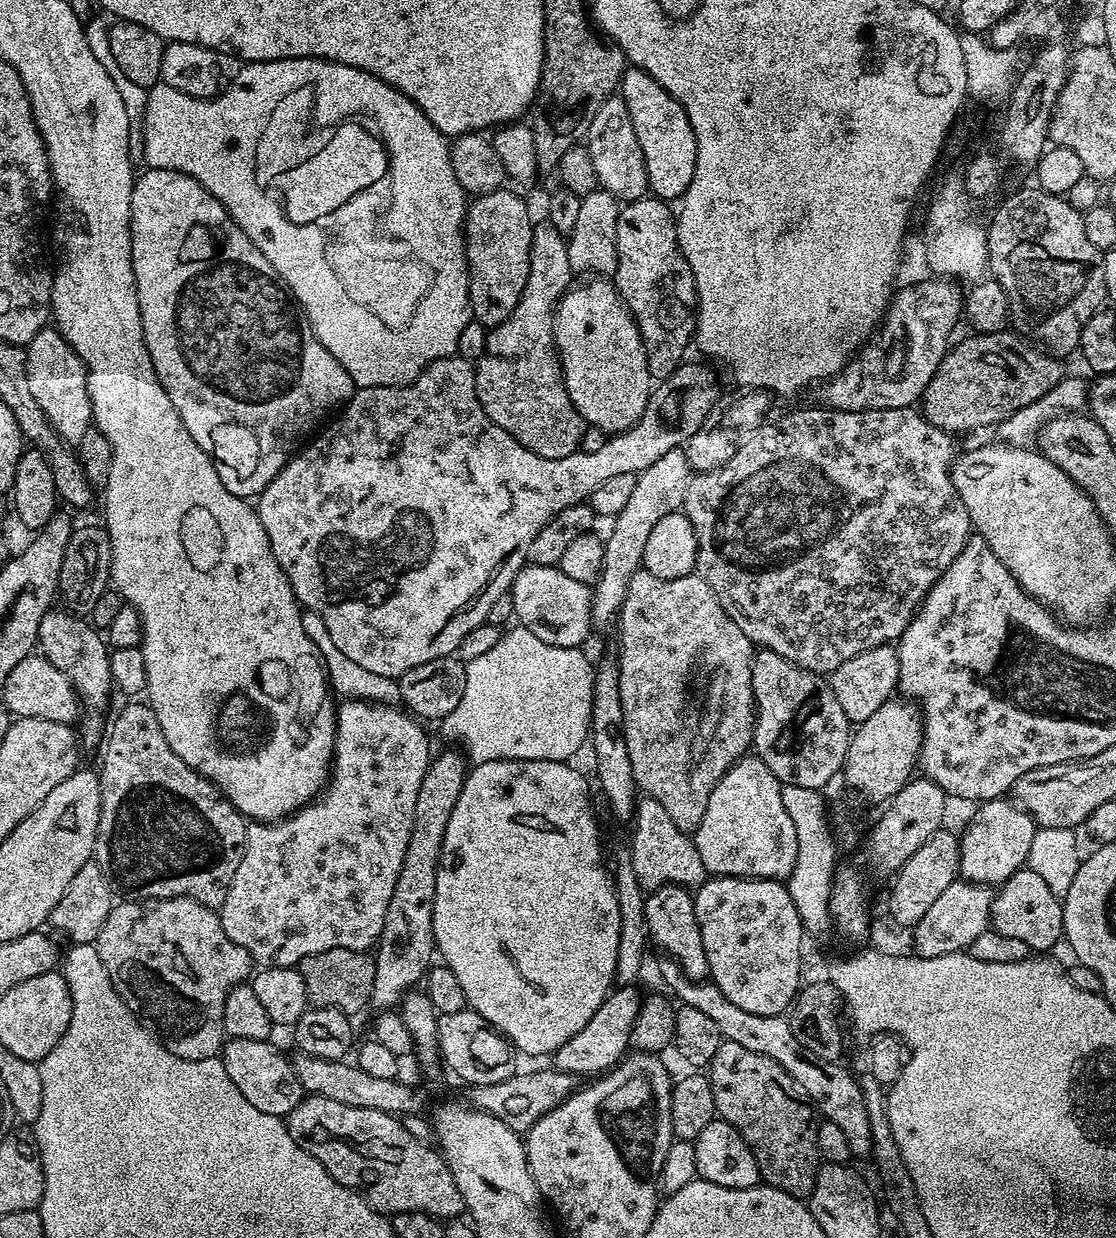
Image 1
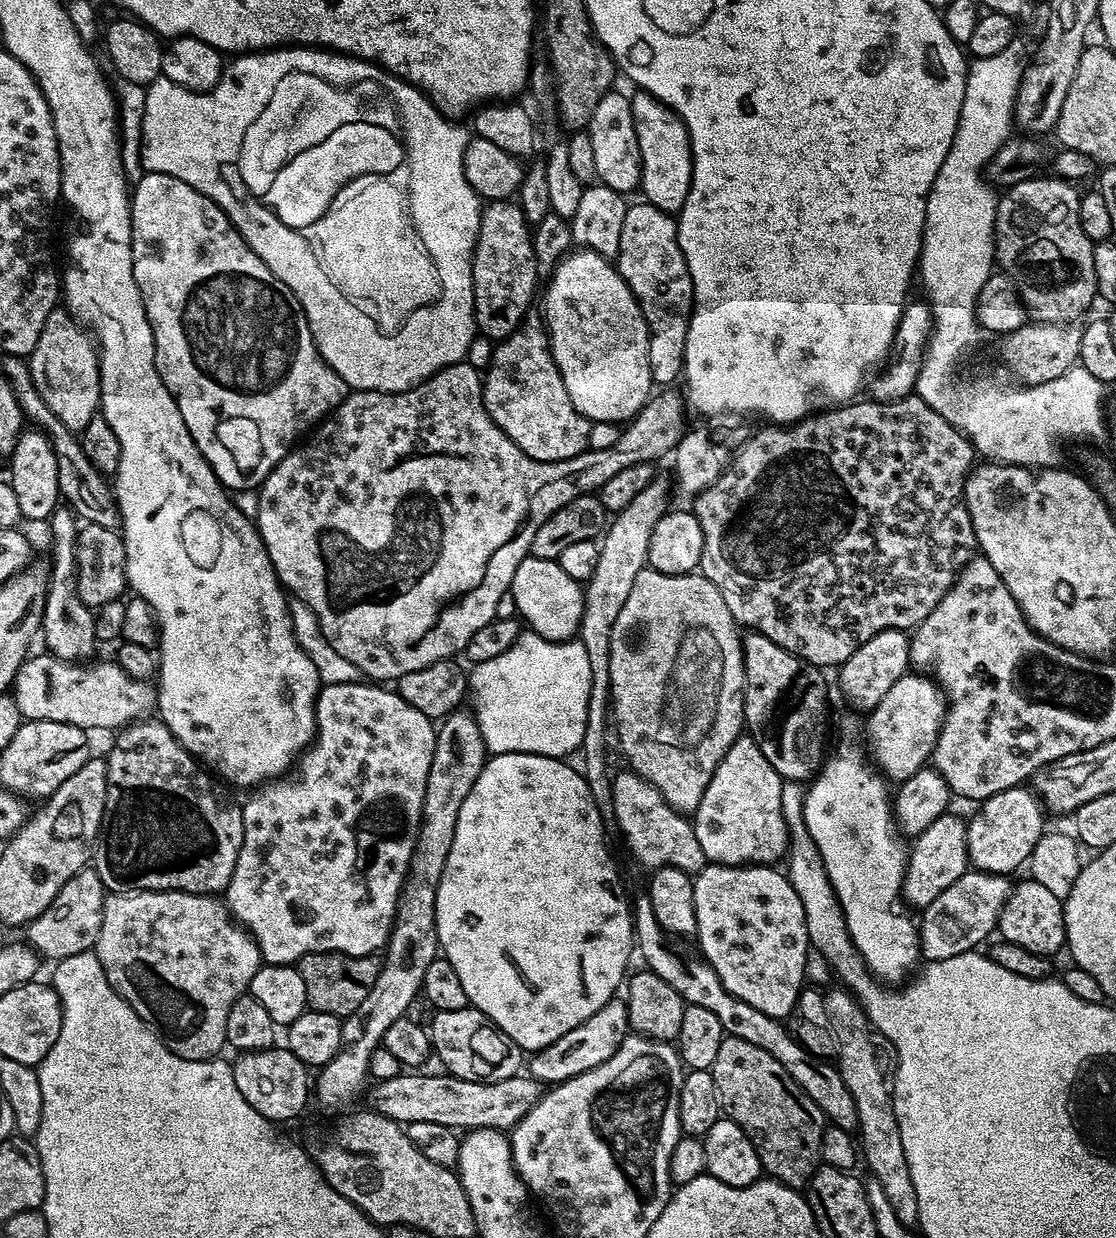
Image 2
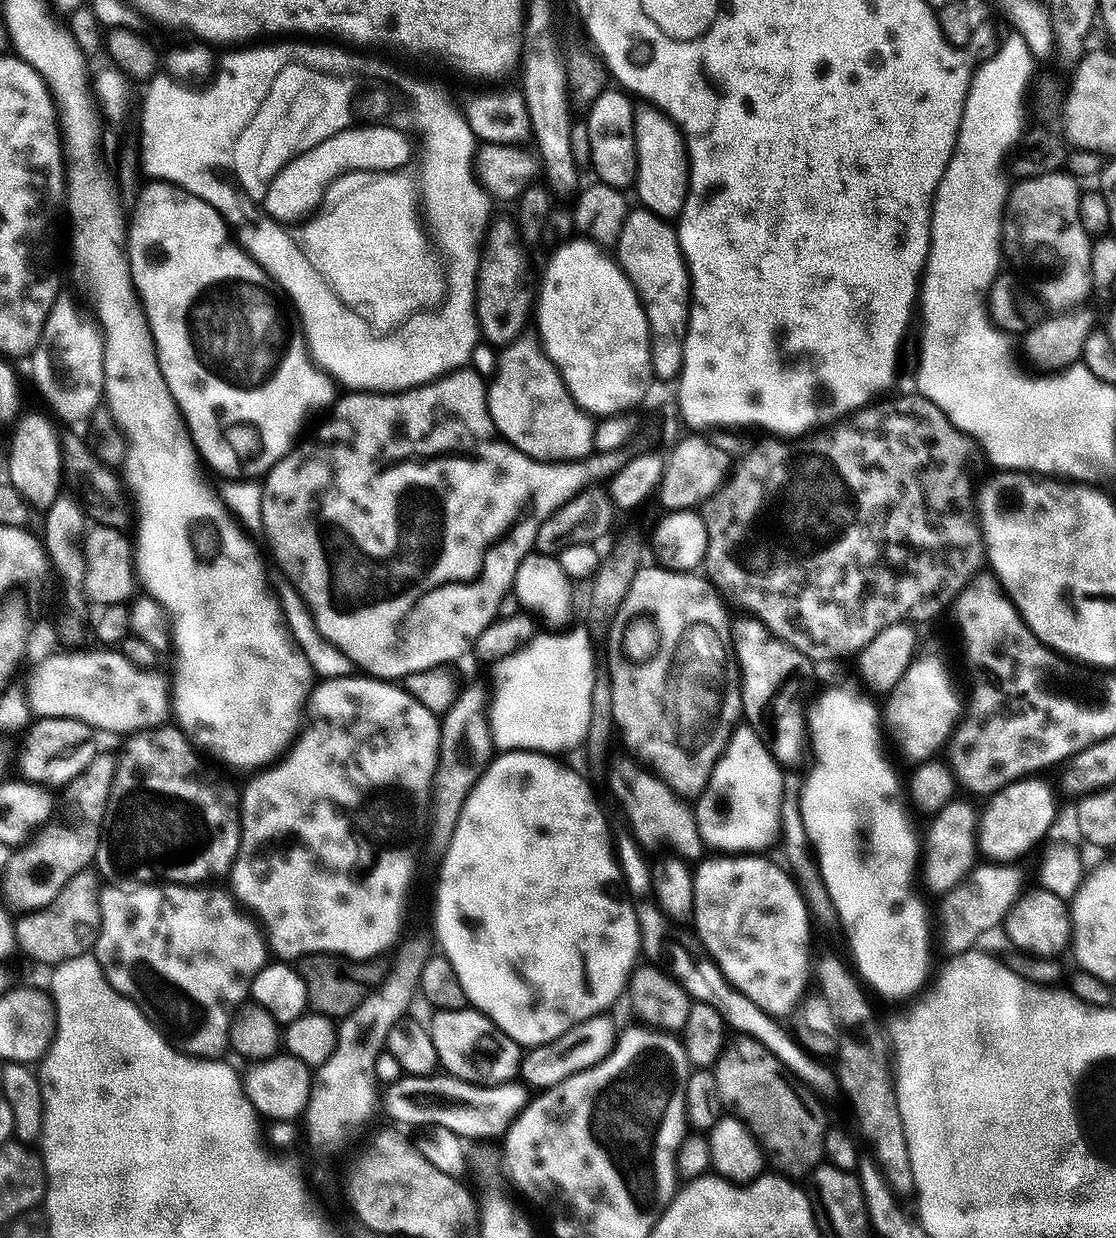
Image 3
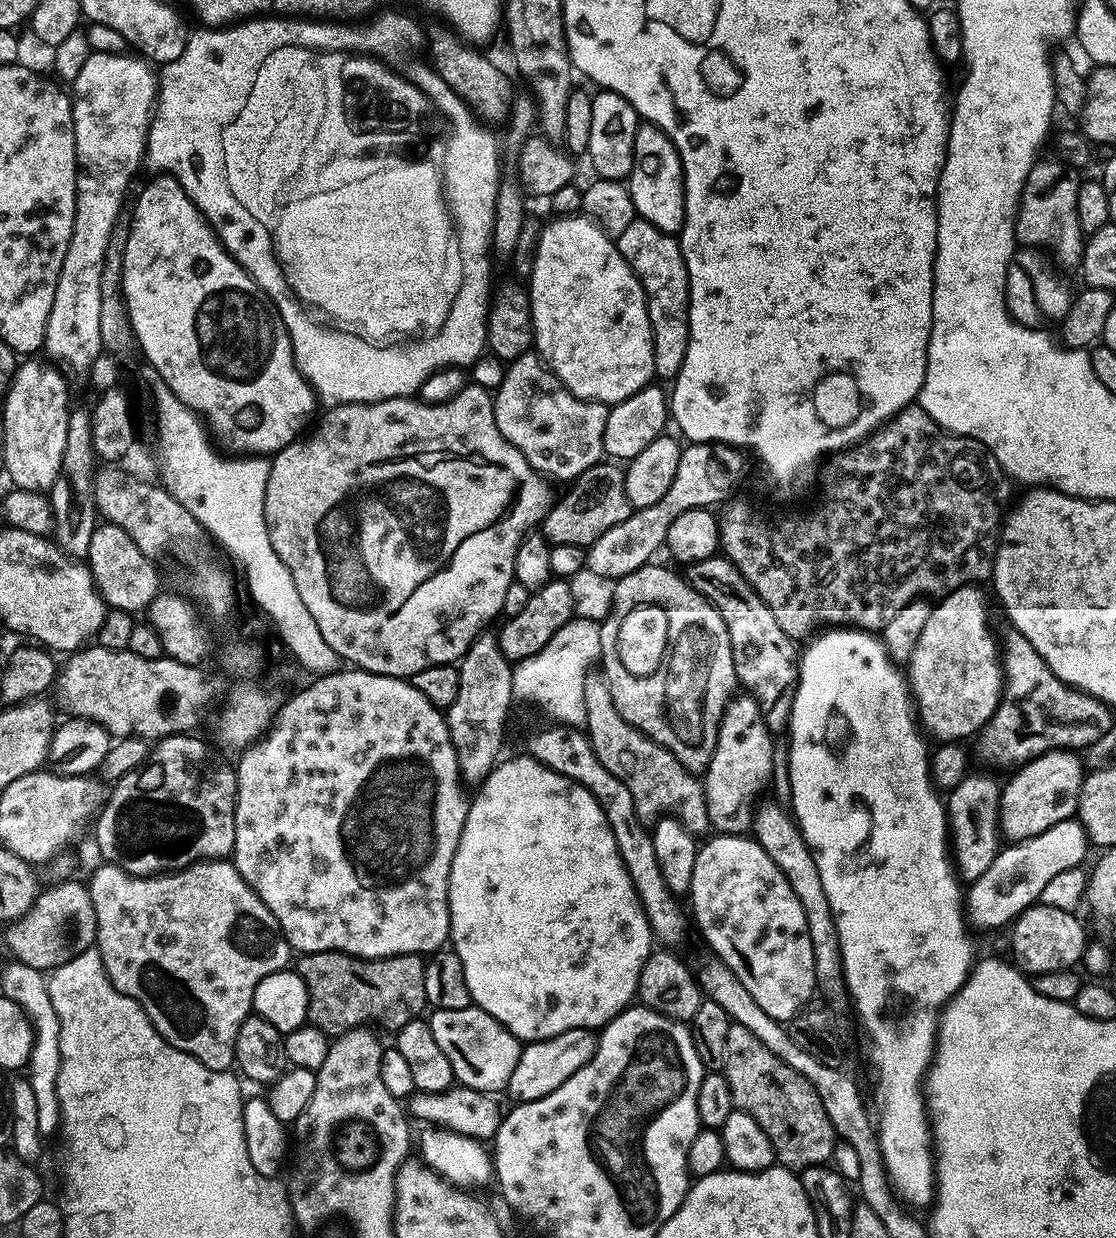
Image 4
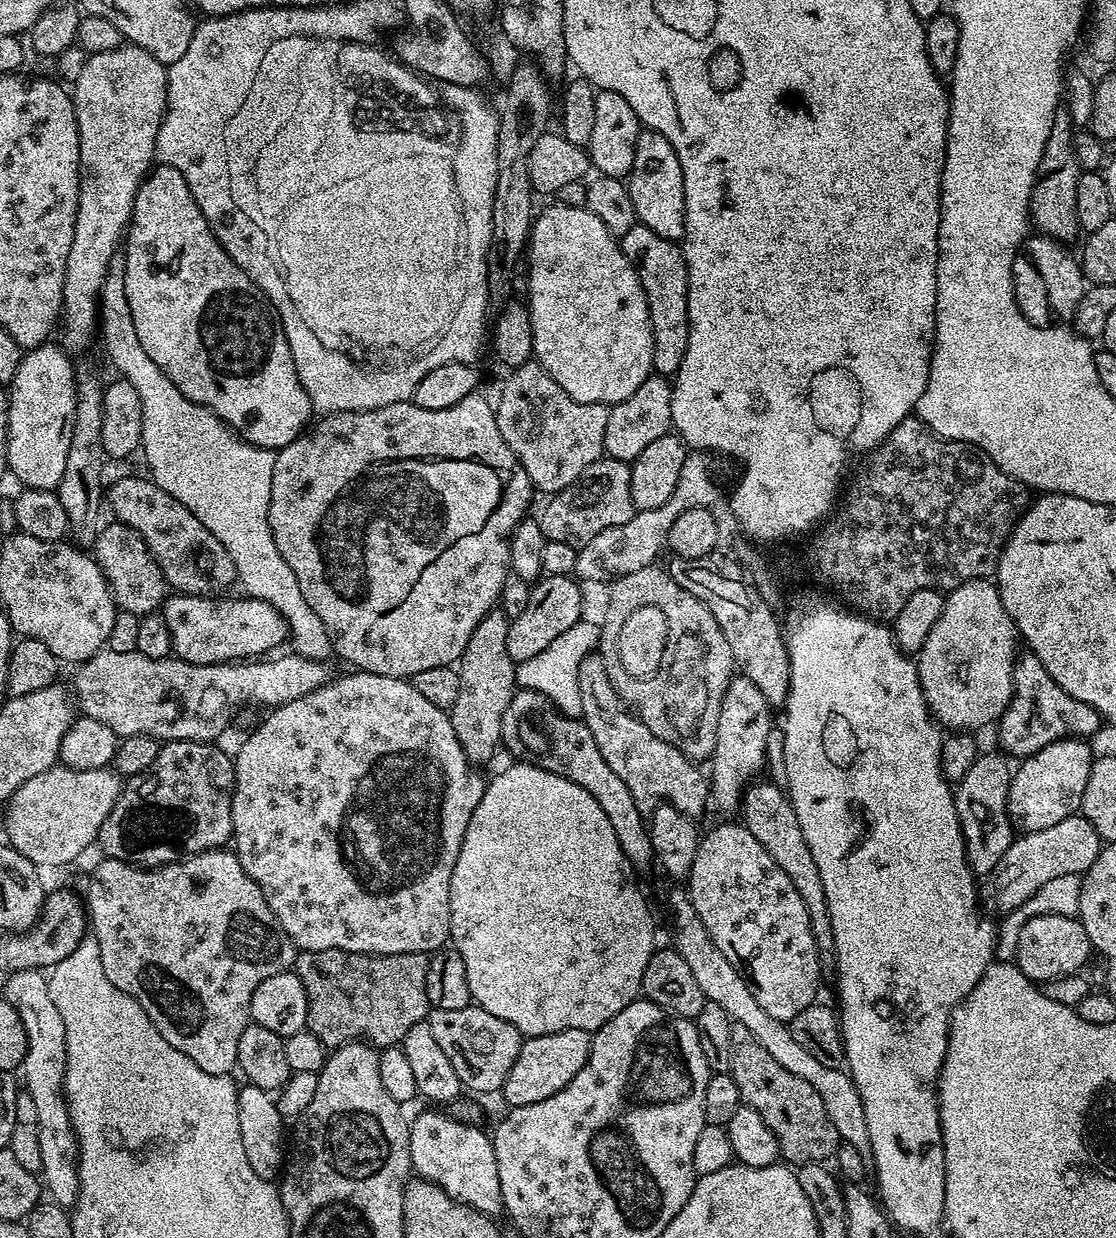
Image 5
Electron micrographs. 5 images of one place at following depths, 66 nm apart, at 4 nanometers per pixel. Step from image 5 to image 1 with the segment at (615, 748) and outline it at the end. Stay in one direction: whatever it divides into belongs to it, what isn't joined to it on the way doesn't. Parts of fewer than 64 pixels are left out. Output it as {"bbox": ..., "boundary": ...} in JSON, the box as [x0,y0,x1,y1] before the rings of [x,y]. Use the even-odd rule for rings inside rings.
{"bbox":[630,795,710,893],"boundary":[[[645,795],[637,799],[636,815],[630,821],[632,838],[630,845],[633,856],[633,868],[637,874],[640,887],[645,893],[658,890],[667,884],[677,884],[689,890],[701,888],[710,874],[702,866],[702,854],[698,854],[696,841],[687,832],[683,832],[666,814],[666,806],[653,796]]]}

